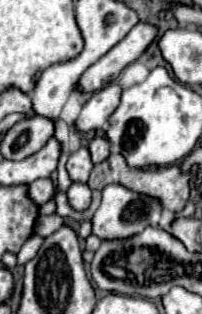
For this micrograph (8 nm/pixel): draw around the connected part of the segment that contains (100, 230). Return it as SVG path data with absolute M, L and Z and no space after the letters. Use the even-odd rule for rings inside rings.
M109 184L103 188L103 200L93 214L93 234L101 240L125 240L127 236L137 236L143 228L157 228L163 206L153 196L137 194L121 184Z

